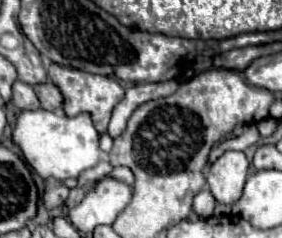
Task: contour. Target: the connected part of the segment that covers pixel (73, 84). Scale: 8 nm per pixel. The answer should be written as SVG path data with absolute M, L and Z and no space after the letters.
M50 64L48 78L60 88L60 92L64 96L62 108L64 108L66 116L78 116L82 112L88 112L92 116L92 122L96 124L96 130L100 134L106 132L112 108L124 98L124 88L122 88L115 78L88 74L88 72L80 72L80 70L74 70L74 68L64 68L60 64Z

